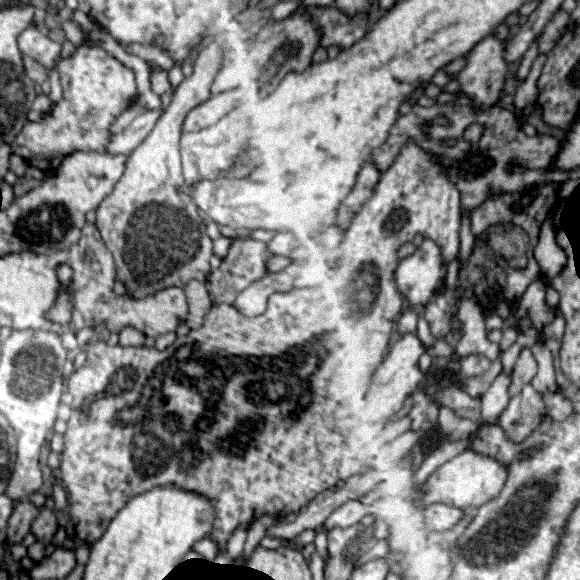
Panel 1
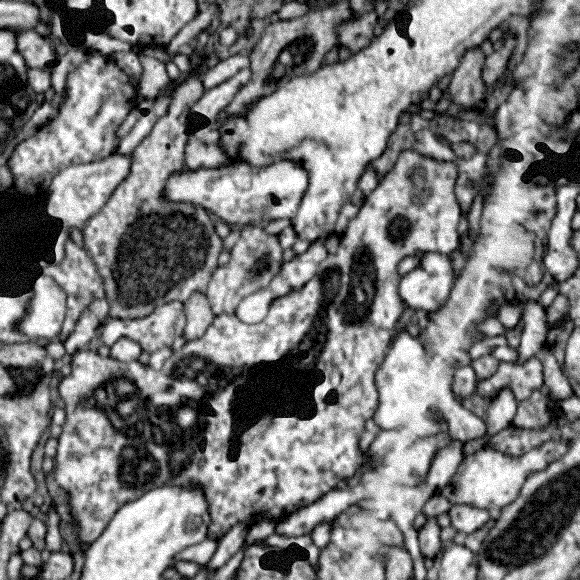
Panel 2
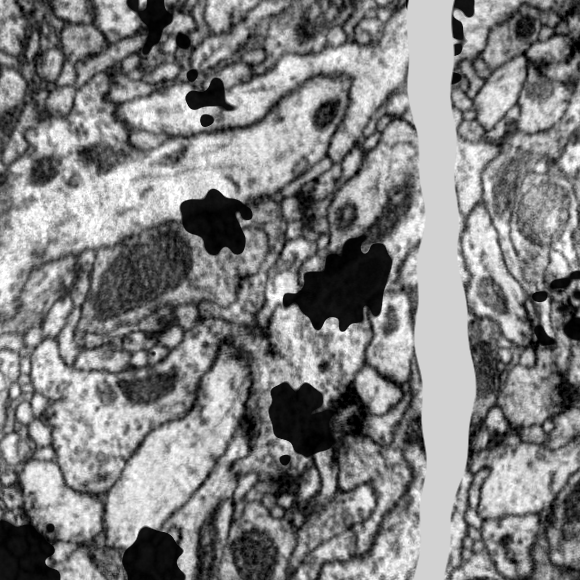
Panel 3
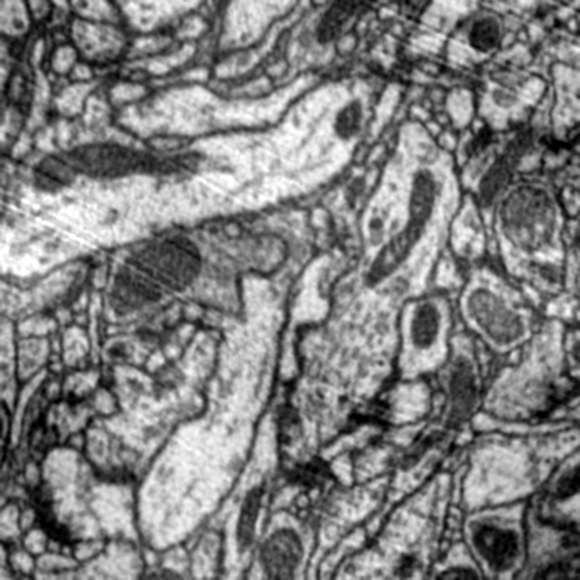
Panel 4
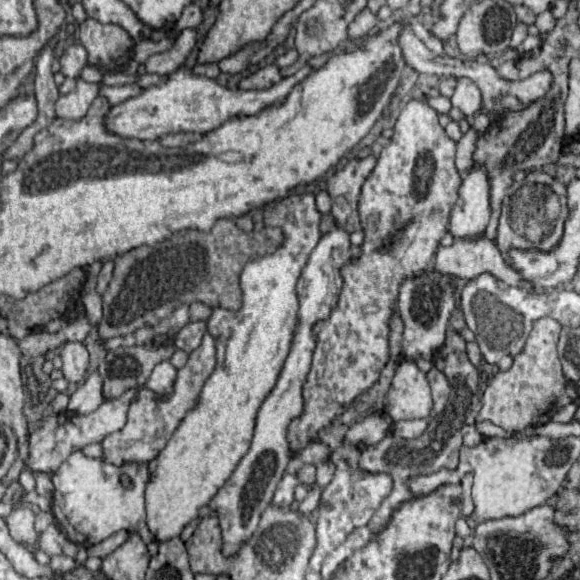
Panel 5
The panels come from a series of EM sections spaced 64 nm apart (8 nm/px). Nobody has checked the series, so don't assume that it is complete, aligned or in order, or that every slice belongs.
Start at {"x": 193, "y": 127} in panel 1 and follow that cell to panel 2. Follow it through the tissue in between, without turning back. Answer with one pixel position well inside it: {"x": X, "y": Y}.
{"x": 214, "y": 102}

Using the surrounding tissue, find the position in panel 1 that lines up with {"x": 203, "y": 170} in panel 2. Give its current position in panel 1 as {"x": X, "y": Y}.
{"x": 200, "y": 174}

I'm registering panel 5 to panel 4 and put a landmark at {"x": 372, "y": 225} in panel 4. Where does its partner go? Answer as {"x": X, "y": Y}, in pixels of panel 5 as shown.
{"x": 367, "y": 212}

